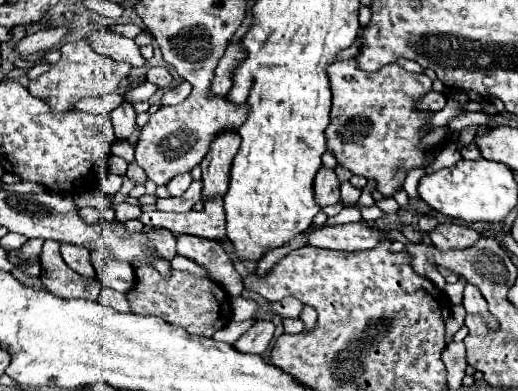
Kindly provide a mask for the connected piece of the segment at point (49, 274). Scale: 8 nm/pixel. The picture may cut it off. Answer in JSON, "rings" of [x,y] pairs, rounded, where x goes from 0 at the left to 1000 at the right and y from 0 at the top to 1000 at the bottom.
{"rings":[[[87,614],[79,639],[79,706],[83,731],[114,762],[191,762],[191,716],[160,711],[149,696],[137,696],[114,650],[110,614]]]}

